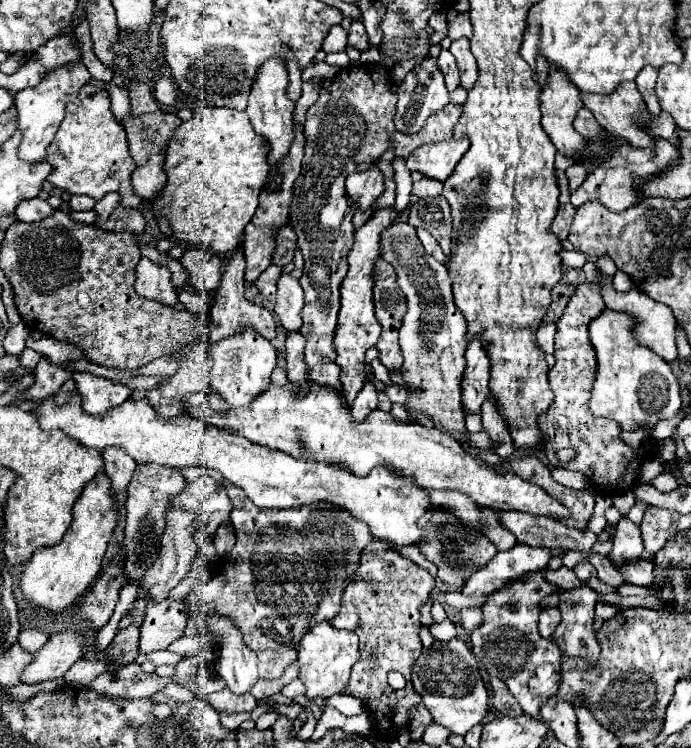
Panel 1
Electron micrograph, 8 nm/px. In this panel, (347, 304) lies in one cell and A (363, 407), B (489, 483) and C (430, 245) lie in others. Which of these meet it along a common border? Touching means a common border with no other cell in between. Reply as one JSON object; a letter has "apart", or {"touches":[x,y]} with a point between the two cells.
{"A":{"touches":[358,392]},"B":{"touches":[343,399]},"C":"apart"}

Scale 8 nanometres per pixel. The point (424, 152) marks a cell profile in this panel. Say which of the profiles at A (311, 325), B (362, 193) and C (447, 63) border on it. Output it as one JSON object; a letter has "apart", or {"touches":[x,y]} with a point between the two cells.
{"A":{"touches":[430,143]},"B":"apart","C":"apart"}

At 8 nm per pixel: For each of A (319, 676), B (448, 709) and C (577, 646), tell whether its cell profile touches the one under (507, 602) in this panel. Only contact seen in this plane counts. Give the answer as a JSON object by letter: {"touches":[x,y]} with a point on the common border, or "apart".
{"A":"apart","B":{"touches":[474,654]},"C":{"touches":[557,644]}}

